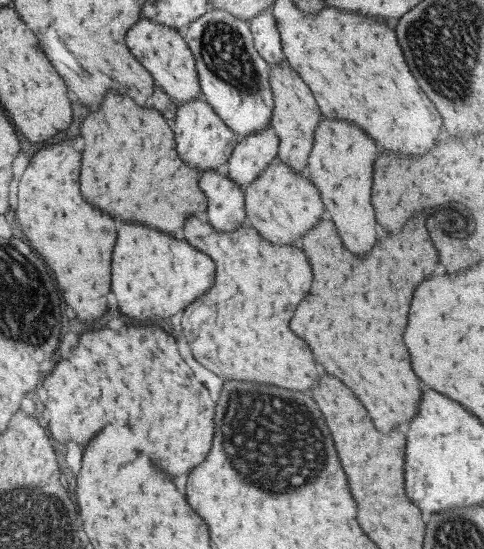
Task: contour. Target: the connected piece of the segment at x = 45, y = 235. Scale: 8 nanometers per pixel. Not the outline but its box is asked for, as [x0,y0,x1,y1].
[16,140,116,324]

